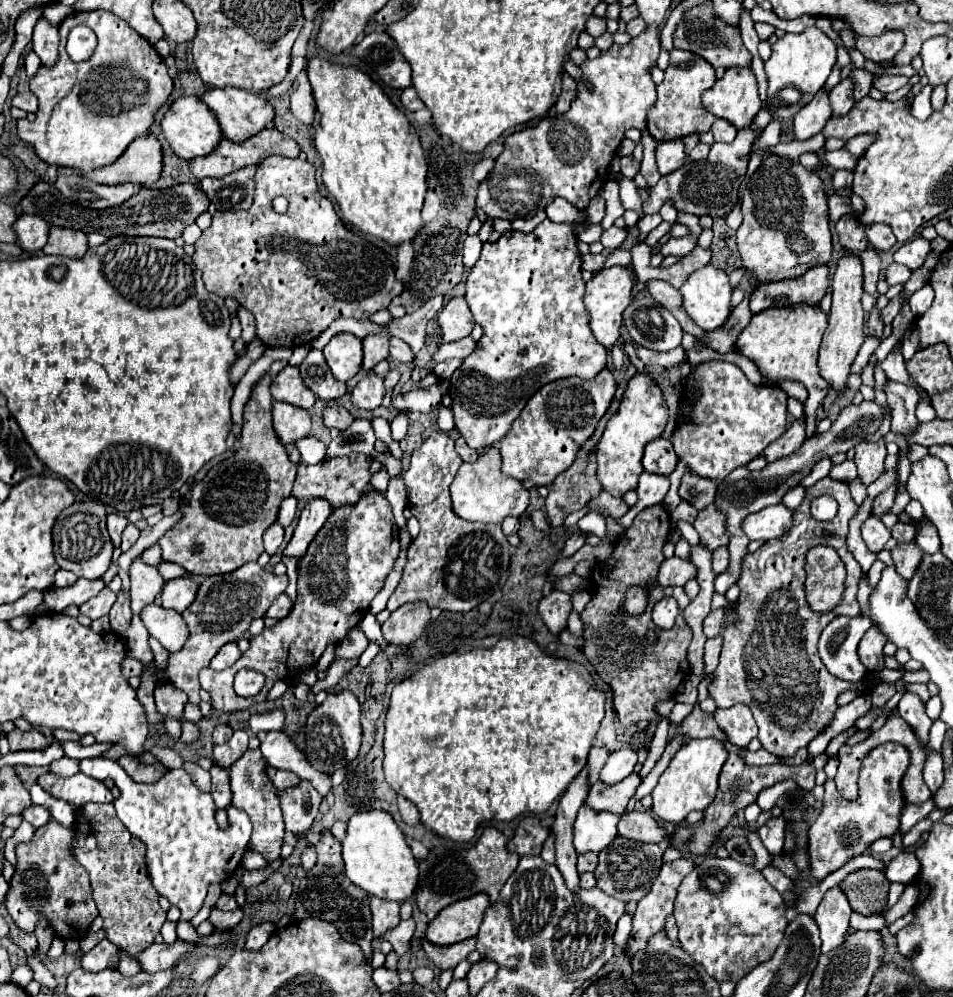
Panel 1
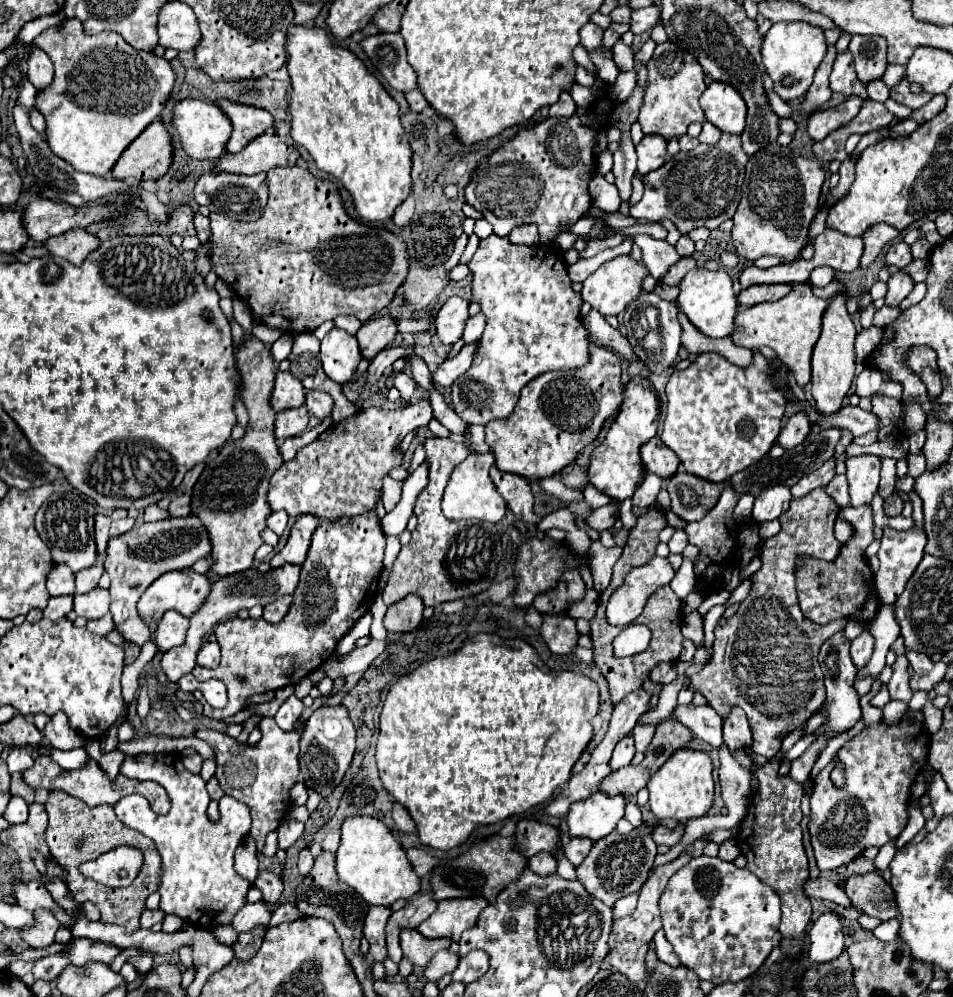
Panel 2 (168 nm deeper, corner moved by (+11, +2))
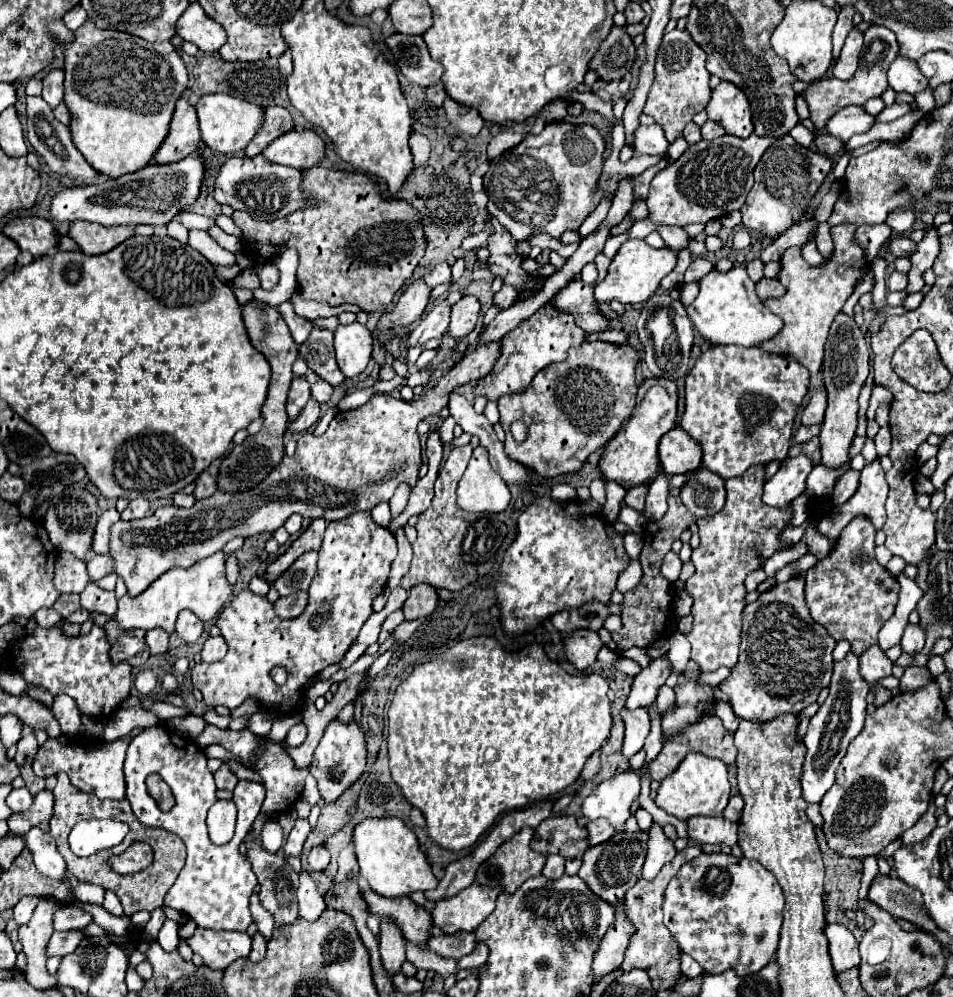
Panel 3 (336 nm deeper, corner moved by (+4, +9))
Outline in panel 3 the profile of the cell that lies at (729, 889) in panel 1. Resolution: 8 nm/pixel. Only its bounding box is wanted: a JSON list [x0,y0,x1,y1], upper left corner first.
[663,853,785,975]

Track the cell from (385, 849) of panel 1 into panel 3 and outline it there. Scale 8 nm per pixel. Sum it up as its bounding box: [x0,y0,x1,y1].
[353,817,437,897]

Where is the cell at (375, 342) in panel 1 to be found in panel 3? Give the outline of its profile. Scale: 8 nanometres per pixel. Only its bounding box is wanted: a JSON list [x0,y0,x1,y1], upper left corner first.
[373,279,431,335]

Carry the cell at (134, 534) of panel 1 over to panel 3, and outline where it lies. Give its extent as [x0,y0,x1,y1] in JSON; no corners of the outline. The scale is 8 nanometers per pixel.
[121,497,149,521]

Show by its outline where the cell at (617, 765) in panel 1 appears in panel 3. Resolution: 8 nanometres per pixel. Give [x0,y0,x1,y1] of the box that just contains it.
[621,709,649,757]

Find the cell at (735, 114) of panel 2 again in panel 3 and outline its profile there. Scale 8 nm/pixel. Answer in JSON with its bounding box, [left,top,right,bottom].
[707,81,753,137]

